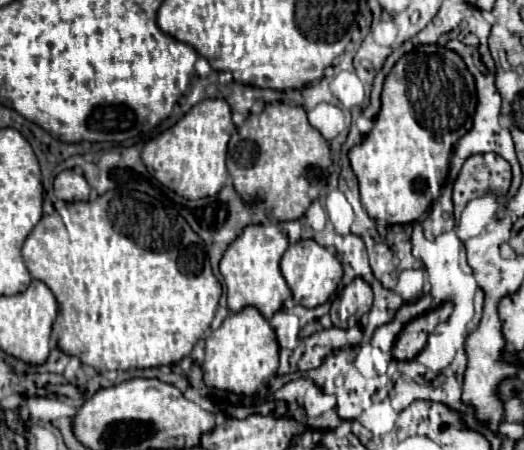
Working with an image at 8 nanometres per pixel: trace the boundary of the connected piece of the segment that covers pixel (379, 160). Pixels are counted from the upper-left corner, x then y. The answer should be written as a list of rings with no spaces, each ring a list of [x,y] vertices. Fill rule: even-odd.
[[[420,46],[396,62],[384,82],[382,110],[374,120],[374,130],[348,154],[370,218],[404,226],[428,212],[446,180],[454,142],[470,130],[474,110],[474,78],[454,52]]]

